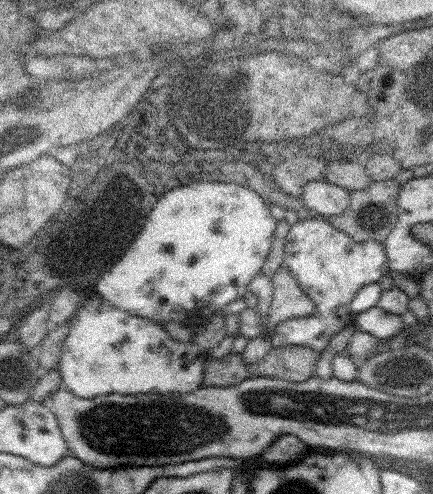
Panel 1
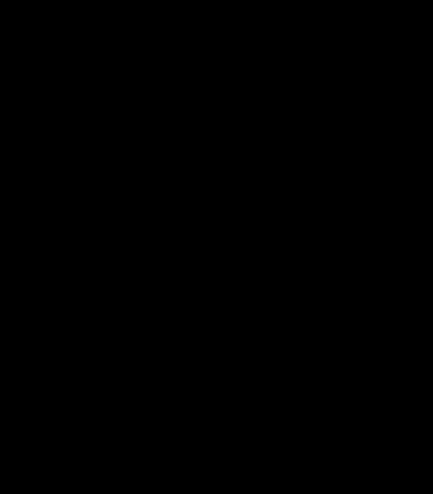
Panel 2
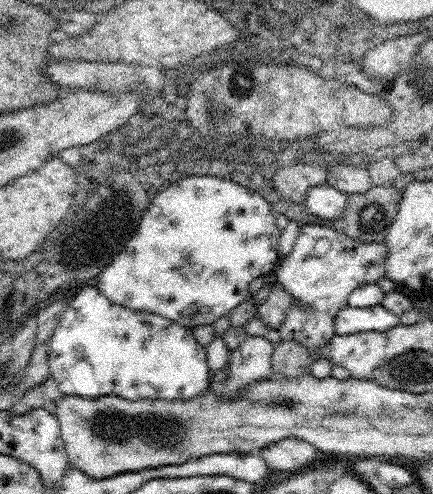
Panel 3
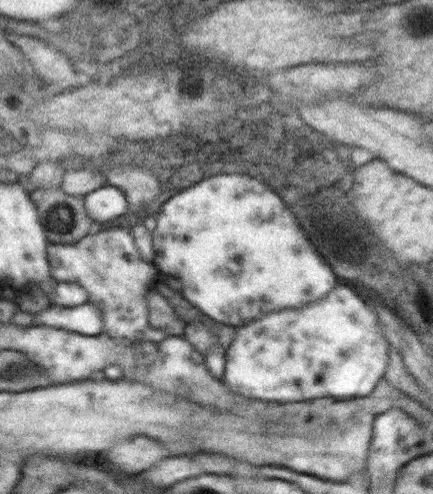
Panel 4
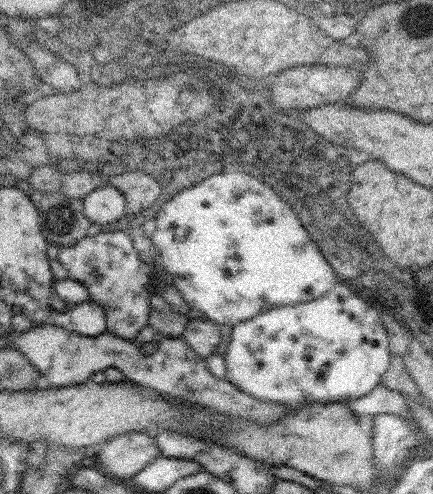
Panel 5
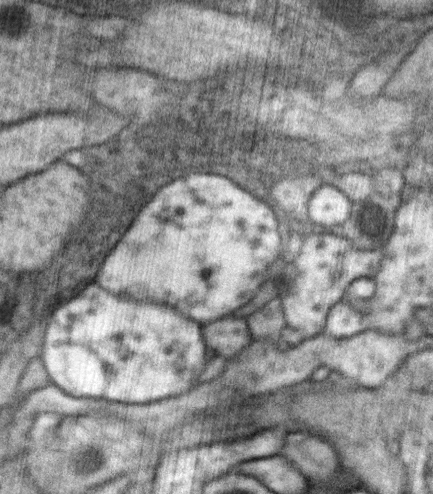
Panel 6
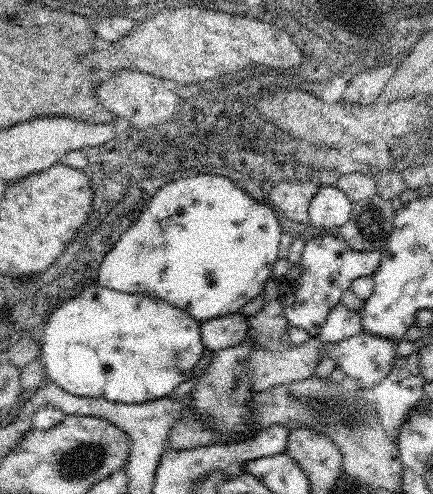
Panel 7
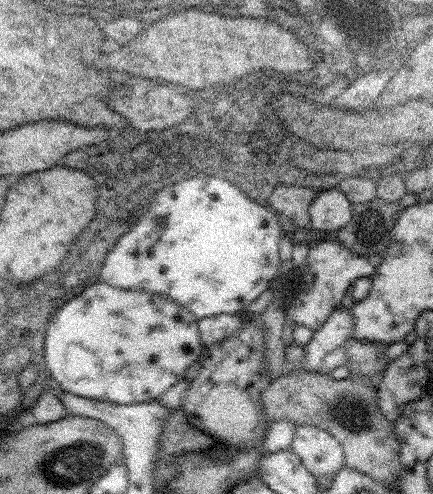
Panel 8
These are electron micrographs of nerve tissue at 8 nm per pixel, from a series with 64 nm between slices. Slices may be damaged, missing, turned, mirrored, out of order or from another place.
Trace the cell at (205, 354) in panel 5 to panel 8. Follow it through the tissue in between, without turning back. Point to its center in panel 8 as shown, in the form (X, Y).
(214, 330)

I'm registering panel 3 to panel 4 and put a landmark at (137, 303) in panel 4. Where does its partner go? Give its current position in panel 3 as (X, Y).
(295, 303)

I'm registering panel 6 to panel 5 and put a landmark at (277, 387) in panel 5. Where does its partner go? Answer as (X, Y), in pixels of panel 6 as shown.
(155, 387)

